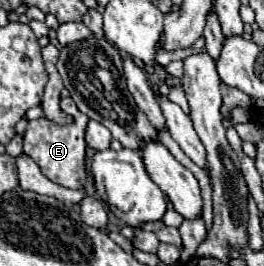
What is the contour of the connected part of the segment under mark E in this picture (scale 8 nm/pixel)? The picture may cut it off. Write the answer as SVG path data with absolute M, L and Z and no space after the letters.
M71 97L61 99L61 109L69 115L73 115L73 123L59 127L55 123L51 123L49 119L41 117L35 121L27 123L27 131L23 135L23 153L29 155L39 169L43 171L45 177L49 177L53 183L67 187L67 189L81 189L85 185L85 127L89 123L89 117L85 117L85 113L81 113L77 109L77 105L73 103Z

